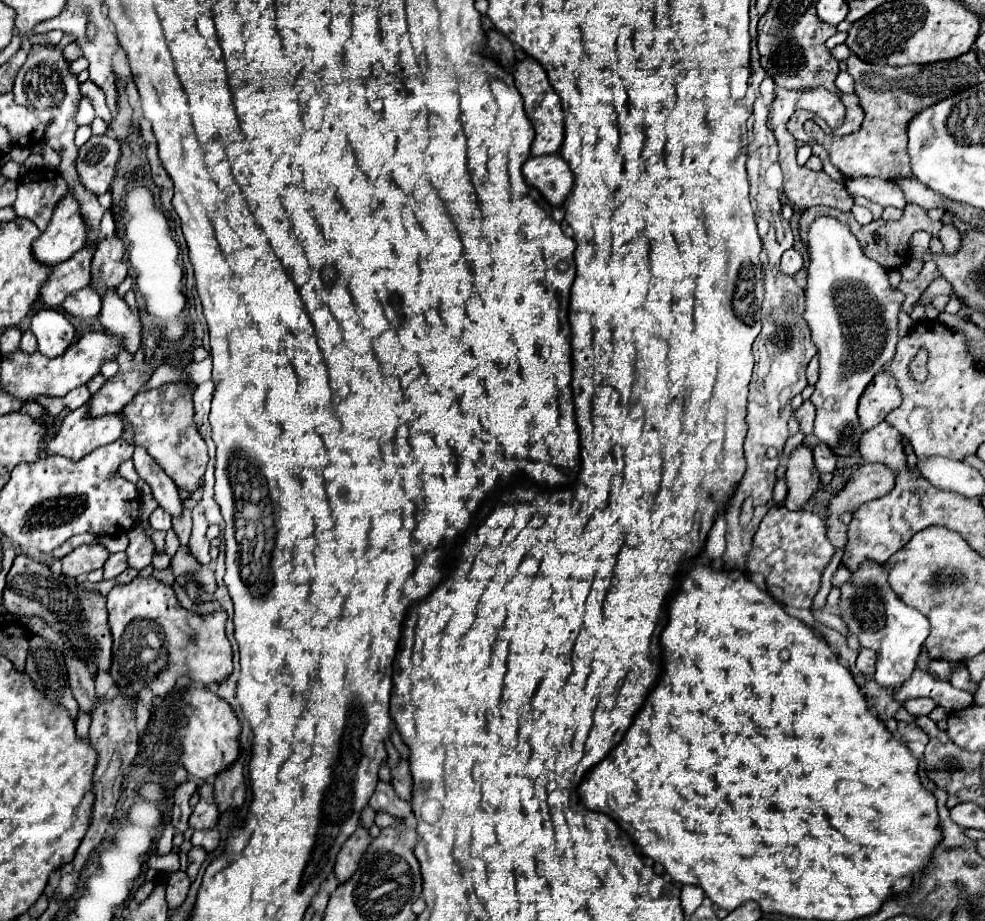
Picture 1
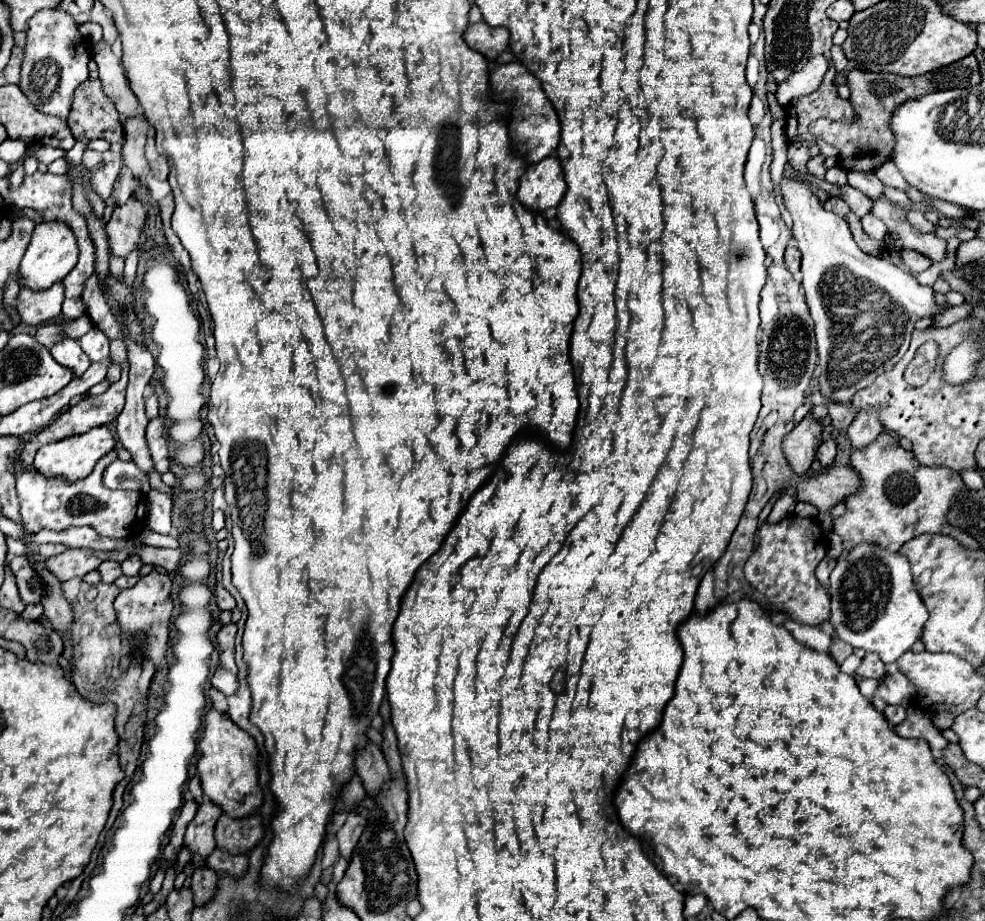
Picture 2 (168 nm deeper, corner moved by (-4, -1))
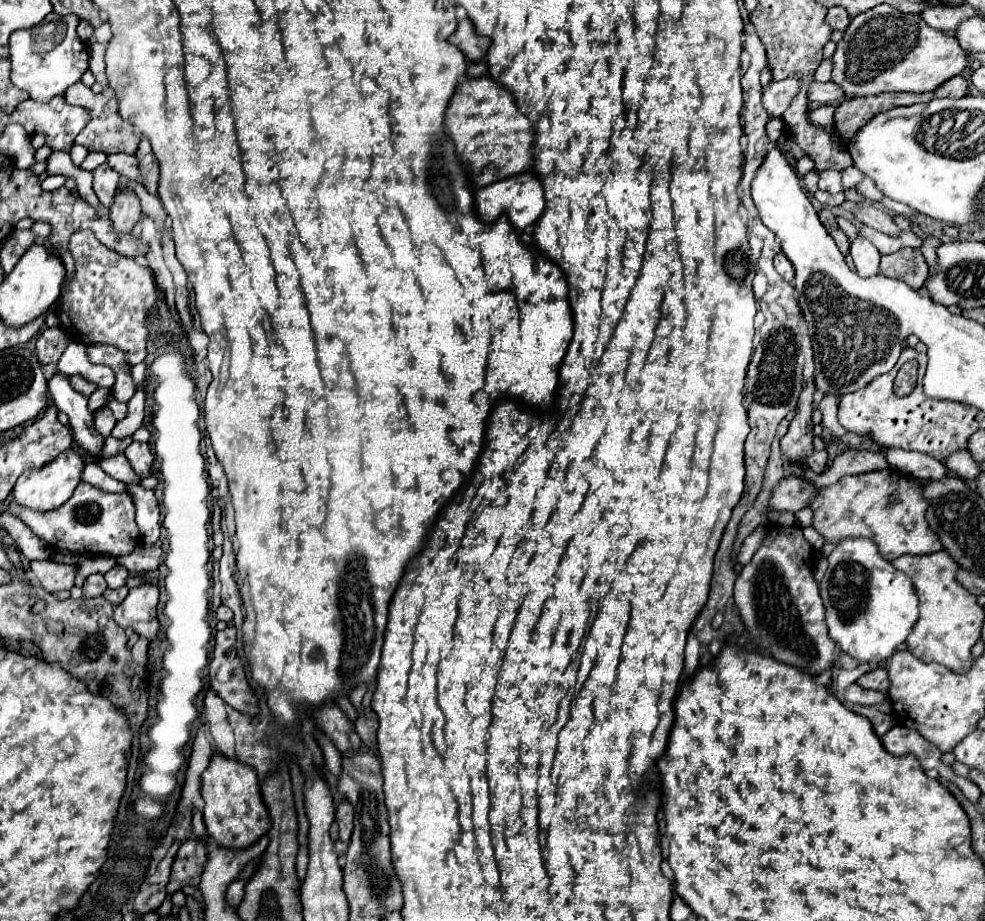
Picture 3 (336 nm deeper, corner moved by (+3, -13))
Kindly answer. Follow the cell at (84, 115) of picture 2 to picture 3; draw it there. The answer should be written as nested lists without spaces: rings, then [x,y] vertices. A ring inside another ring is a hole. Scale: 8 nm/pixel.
[[[79,81],[79,83],[71,85],[71,87],[65,91],[65,101],[67,101],[69,105],[87,107],[89,113],[91,113],[89,125],[85,125],[85,129],[75,137],[75,143],[77,143],[77,145],[87,147],[89,151],[103,151],[103,153],[107,153],[107,155],[116,153],[133,155],[133,153],[137,151],[139,135],[133,131],[133,125],[119,115],[117,97],[115,97],[115,91],[113,91],[111,87],[105,87],[101,93],[93,93],[89,87],[85,87],[85,85]]]

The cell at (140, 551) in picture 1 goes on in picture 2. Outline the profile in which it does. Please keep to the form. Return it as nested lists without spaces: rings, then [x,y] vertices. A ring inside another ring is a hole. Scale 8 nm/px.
[[[130,555],[130,557],[128,557],[126,561],[122,561],[120,565],[122,565],[122,573],[128,575],[128,577],[132,577],[132,575],[138,575],[138,569],[142,567],[142,561],[140,561],[138,555]]]

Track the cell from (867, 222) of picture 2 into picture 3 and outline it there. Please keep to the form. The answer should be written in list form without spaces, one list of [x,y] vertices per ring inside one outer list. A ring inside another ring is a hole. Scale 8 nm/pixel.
[[[861,235],[851,243],[851,259],[861,277],[871,277],[879,273],[881,253],[875,249],[875,245],[869,239]]]

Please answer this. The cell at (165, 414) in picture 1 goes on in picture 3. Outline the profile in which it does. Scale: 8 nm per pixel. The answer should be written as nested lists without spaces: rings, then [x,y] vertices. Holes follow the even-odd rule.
[[[133,441],[127,449],[125,449],[125,457],[129,459],[131,467],[135,469],[135,473],[145,479],[151,475],[151,465],[153,465],[153,453],[151,447],[147,443],[139,443]]]

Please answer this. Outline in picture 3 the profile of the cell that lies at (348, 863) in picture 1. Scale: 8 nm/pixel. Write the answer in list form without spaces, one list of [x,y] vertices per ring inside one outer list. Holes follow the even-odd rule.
[[[343,801],[337,807],[337,823],[339,823],[339,841],[349,843],[353,831],[353,805]]]

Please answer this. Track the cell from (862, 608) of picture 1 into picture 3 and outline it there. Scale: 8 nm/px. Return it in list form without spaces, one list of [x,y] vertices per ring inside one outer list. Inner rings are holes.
[[[849,539],[835,545],[827,557],[829,569],[821,581],[829,637],[853,659],[869,665],[887,661],[913,631],[917,623],[917,595],[905,573],[885,561],[877,545],[865,539]]]

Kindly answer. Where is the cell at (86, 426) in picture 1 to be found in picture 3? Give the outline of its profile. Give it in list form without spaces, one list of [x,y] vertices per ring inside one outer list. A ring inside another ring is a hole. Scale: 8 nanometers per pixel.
[[[69,449],[69,451],[63,451],[57,459],[49,461],[47,465],[39,467],[39,469],[27,469],[15,483],[13,487],[13,501],[17,501],[19,505],[25,505],[25,507],[31,507],[31,509],[41,509],[41,511],[49,511],[49,509],[55,509],[59,505],[63,505],[75,491],[75,487],[81,483],[81,473],[83,473],[83,457]]]

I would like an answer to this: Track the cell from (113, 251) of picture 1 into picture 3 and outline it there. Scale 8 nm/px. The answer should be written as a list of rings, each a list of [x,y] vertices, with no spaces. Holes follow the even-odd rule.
[[[123,189],[119,195],[115,195],[113,205],[109,207],[109,219],[113,221],[113,231],[117,235],[129,233],[139,221],[139,215],[141,215],[139,199],[129,189]]]

